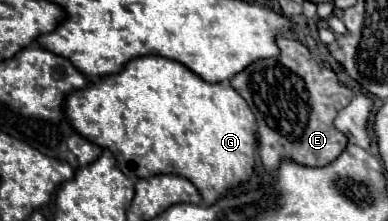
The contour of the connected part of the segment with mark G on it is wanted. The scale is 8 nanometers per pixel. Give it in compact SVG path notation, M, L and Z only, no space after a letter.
M141 56L125 64L119 74L111 74L91 88L75 90L65 100L65 114L73 128L89 142L109 148L121 168L131 178L149 178L157 174L177 174L195 184L203 204L215 204L229 188L247 182L255 168L255 114L231 84L209 84L183 64L163 56Z

